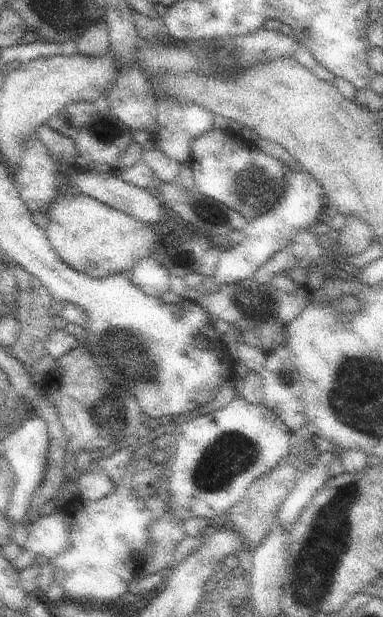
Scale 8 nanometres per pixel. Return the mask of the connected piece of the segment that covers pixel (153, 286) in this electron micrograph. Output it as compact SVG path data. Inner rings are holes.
M143 258L133 266L131 282L147 296L161 296L171 290L167 270L153 258Z

